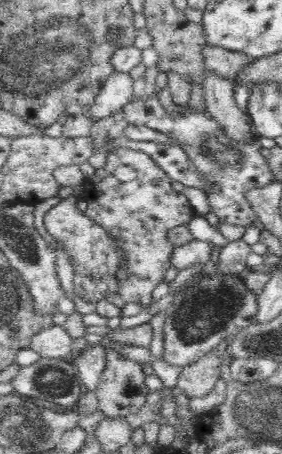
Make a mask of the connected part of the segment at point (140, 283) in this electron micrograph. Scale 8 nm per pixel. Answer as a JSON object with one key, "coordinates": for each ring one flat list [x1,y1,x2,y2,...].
{"coordinates":[[123,145,111,147,107,152,105,166,99,167,94,175,87,176,83,185,81,198,87,201,85,215,97,224,103,225,103,228,106,228,116,238,115,244,127,252,126,264,123,268,126,266,130,274,127,280,120,280,123,290,119,295,125,303,139,304,142,310,149,309,152,304,153,291,163,282,167,270,172,267,176,247,168,239,168,232,176,226,187,225,196,216,193,207,187,200,187,196,175,188,171,176,167,175,167,172,149,154]]}

